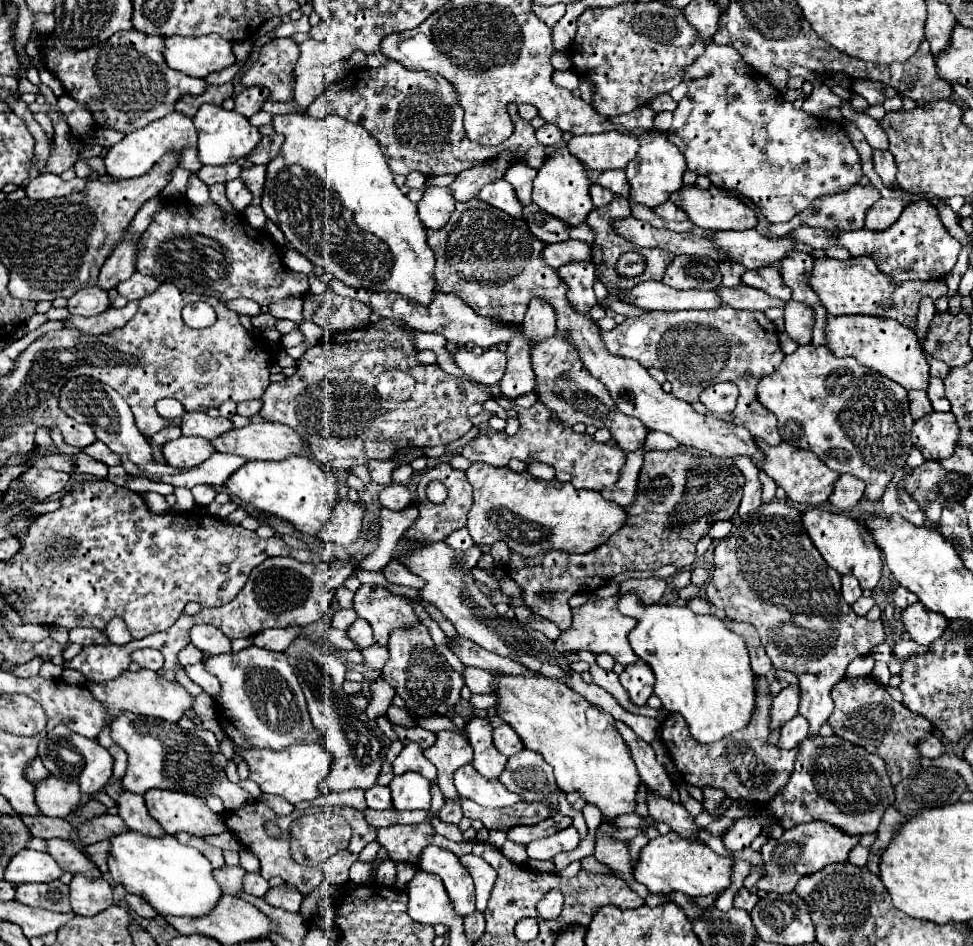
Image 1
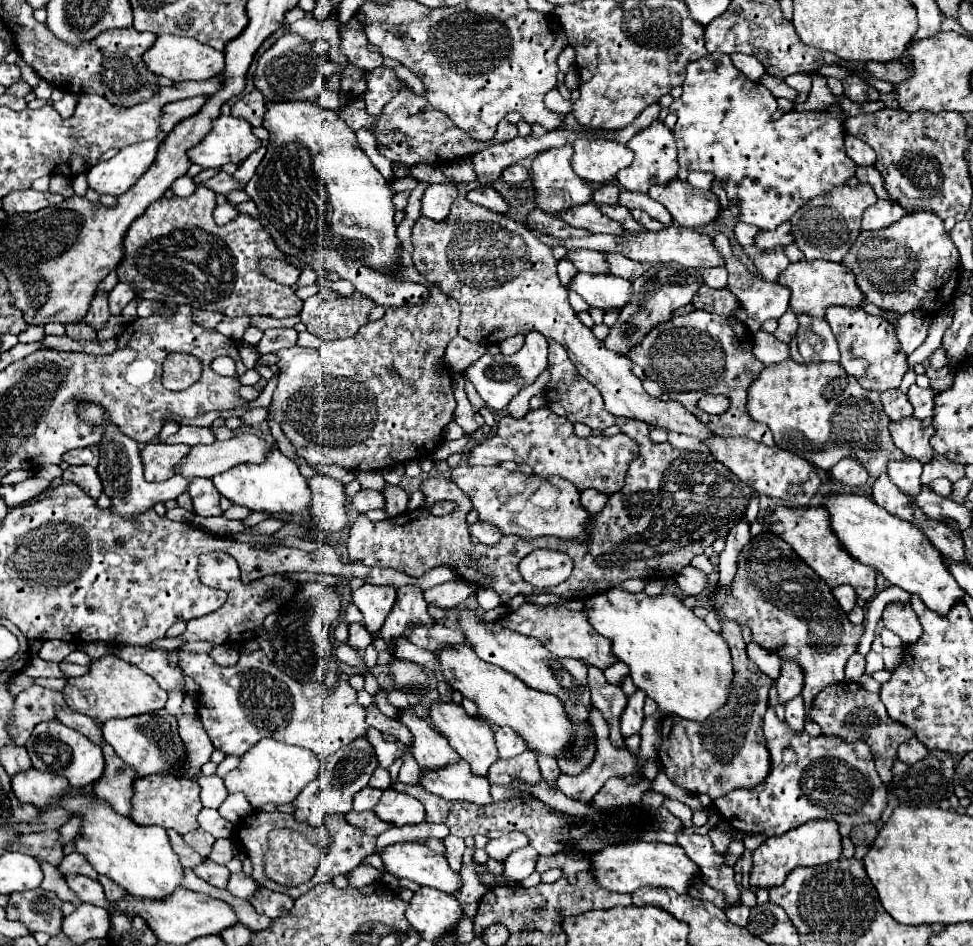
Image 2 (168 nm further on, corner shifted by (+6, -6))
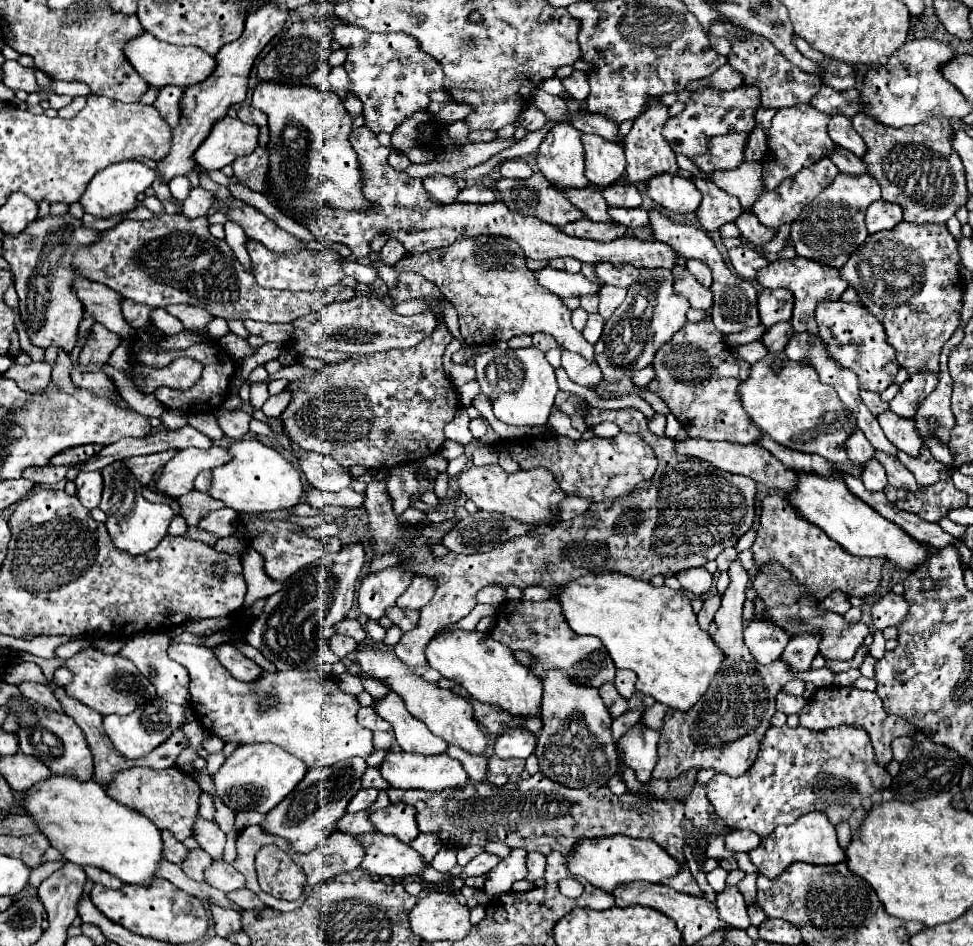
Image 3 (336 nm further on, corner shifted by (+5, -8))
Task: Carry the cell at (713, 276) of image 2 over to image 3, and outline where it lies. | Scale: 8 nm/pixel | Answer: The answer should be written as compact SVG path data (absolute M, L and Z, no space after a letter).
M689 259L689 261L687 261L687 271L689 271L699 283L703 283L703 287L711 287L713 275L711 275L711 269L709 269L705 263L699 263L699 261L695 261L695 259Z

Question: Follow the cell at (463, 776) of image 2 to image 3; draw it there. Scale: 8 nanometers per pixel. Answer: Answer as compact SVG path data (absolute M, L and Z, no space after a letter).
M391 751L383 765L379 767L381 769L381 775L383 779L389 781L391 787L397 787L397 789L423 789L423 791L443 791L443 789L459 789L459 787L465 787L467 781L469 781L469 775L467 771L463 769L461 761L457 759L451 759L447 753L443 755L429 755L429 757L423 757L423 755L415 755L415 753L405 753L405 751Z

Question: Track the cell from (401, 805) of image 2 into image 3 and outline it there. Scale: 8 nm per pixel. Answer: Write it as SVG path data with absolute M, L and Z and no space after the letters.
M389 803L385 809L371 811L369 819L379 833L391 833L403 843L411 843L411 839L419 835L415 807L407 803Z

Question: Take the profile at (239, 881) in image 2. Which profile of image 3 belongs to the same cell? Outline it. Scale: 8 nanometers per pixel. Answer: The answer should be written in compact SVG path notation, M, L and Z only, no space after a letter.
M213 861L213 865L205 871L207 875L207 883L215 889L221 889L225 893L229 891L237 891L245 887L245 879L239 871L235 871L235 867L223 863L223 861Z

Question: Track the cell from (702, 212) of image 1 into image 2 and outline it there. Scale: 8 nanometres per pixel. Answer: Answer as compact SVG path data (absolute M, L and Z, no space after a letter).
M672 179L670 185L654 185L648 193L670 211L680 227L706 225L714 221L720 211L718 197L712 191L694 189L680 179Z

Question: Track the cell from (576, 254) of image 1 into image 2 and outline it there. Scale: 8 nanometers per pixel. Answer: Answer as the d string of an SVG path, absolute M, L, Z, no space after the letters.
M574 249L574 253L568 253L570 261L574 261L578 271L584 273L610 273L610 263L606 261L606 255L594 253L588 249Z

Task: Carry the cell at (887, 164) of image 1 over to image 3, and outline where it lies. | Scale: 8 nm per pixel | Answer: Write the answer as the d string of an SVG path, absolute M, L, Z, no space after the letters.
M835 115L829 121L829 137L843 149L851 151L857 157L863 157L867 147L859 133L851 127L851 119L843 119L843 115Z

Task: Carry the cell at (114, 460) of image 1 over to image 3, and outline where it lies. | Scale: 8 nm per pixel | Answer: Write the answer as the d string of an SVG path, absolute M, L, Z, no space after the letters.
M87 445L87 447L73 447L67 451L61 451L59 455L55 455L55 459L51 459L51 465L65 465L65 467L79 467L83 465L87 459L91 459L93 453L99 453L101 447L95 445Z

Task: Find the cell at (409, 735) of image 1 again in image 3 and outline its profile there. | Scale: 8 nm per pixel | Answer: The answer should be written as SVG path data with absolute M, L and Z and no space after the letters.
M361 707L357 713L357 721L371 731L391 731L391 725L385 719L379 719L373 707Z

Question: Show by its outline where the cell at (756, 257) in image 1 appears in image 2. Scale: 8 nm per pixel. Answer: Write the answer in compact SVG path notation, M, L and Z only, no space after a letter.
M672 225L670 229L662 229L662 231L626 231L624 235L590 235L584 239L564 239L564 241L558 241L556 237L540 235L538 239L542 243L546 243L548 247L562 245L566 249L592 249L592 251L600 251L600 253L620 253L636 263L648 263L648 265L680 263L684 267L696 267L696 269L722 265L722 257L718 257L712 237L700 235L694 229L686 229L686 227L678 227L678 225Z

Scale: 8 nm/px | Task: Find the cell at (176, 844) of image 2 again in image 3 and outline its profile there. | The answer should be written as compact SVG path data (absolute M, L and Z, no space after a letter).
M161 831L161 837L163 837L163 857L167 859L167 861L171 861L171 863L177 863L177 865L181 865L183 863L183 857L187 857L187 853L189 853L189 849L181 843L181 841L177 841L173 835L171 835L171 831Z

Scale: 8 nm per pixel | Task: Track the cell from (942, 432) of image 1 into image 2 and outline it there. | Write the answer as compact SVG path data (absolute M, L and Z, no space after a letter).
M904 417L900 421L890 421L890 435L894 445L910 459L920 463L930 461L930 437L934 435L932 419L918 421L914 417Z

